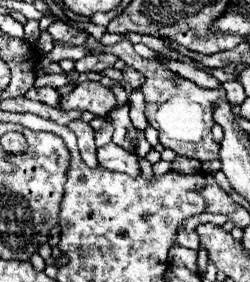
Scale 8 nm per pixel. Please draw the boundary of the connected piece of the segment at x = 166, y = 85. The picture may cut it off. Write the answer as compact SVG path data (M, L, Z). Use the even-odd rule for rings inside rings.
M88 36L86 46L92 48L92 50L98 50L98 52L114 54L116 58L124 60L134 70L144 72L146 84L142 86L142 94L144 94L144 100L146 100L146 118L148 118L150 126L158 130L158 140L160 140L160 144L164 148L174 150L178 156L196 158L200 162L216 160L218 158L220 146L212 138L212 126L214 126L212 106L216 104L218 98L226 96L224 88L218 88L218 90L200 88L194 82L190 82L190 80L186 80L186 78L182 78L182 76L166 70L154 58L140 58L134 52L130 40L120 40L120 42L112 44L112 46L104 46L94 36Z

